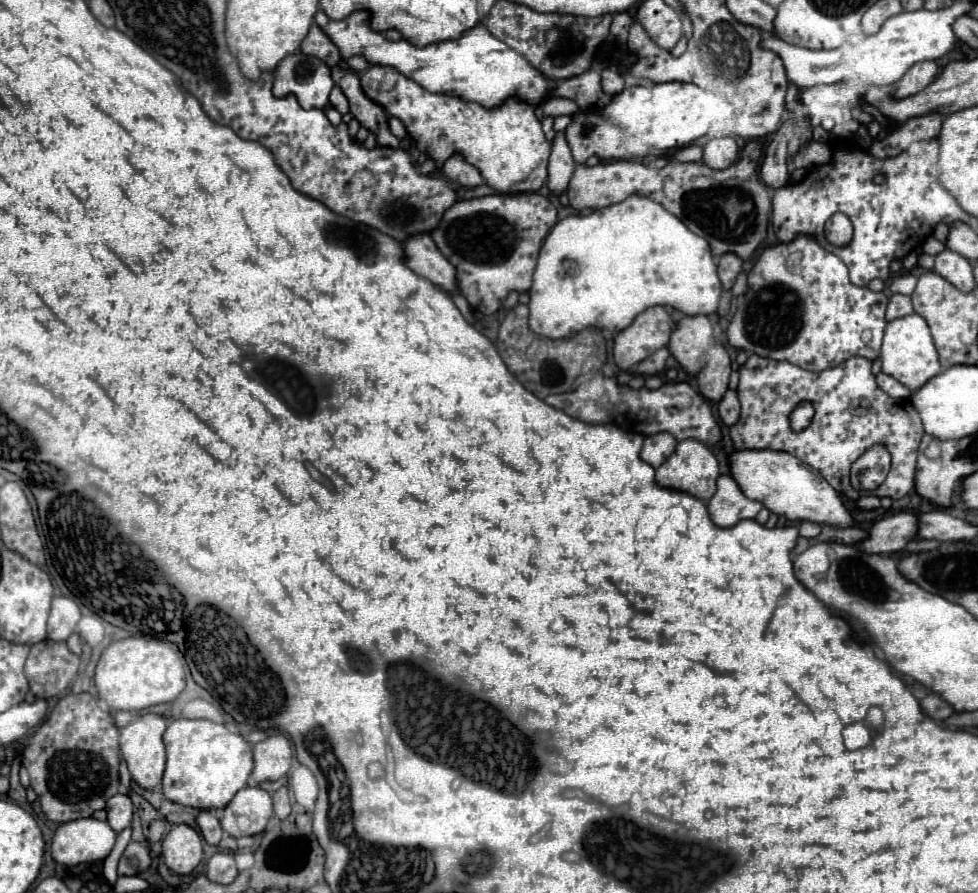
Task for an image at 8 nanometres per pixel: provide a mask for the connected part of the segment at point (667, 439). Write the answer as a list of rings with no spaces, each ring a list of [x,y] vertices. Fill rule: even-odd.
[[[655,433],[645,437],[645,445],[641,449],[641,459],[651,467],[659,467],[677,447],[677,441],[671,433]]]

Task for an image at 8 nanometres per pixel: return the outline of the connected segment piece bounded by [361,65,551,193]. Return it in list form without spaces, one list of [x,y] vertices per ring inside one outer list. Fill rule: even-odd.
[[[373,65],[361,75],[361,87],[369,99],[375,99],[389,115],[403,121],[409,137],[417,141],[417,149],[427,153],[437,169],[441,169],[451,155],[463,155],[497,193],[539,191],[547,181],[551,145],[543,135],[541,121],[533,113],[535,107],[507,99],[499,107],[485,109],[451,95],[429,93],[393,67],[381,65]]]

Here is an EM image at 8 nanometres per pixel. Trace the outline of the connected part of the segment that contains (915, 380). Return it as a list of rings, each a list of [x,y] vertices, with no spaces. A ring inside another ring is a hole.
[[[917,313],[899,317],[887,323],[883,347],[881,347],[881,361],[883,361],[883,373],[895,377],[899,383],[903,383],[911,391],[919,391],[919,387],[923,387],[929,379],[941,373],[939,355],[937,355],[931,331],[925,319]]]

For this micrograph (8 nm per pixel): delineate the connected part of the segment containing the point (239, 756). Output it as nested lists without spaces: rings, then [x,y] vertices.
[[[173,719],[163,735],[167,747],[167,767],[163,775],[163,795],[201,811],[223,809],[239,789],[247,785],[253,771],[251,745],[225,725],[207,719]]]

